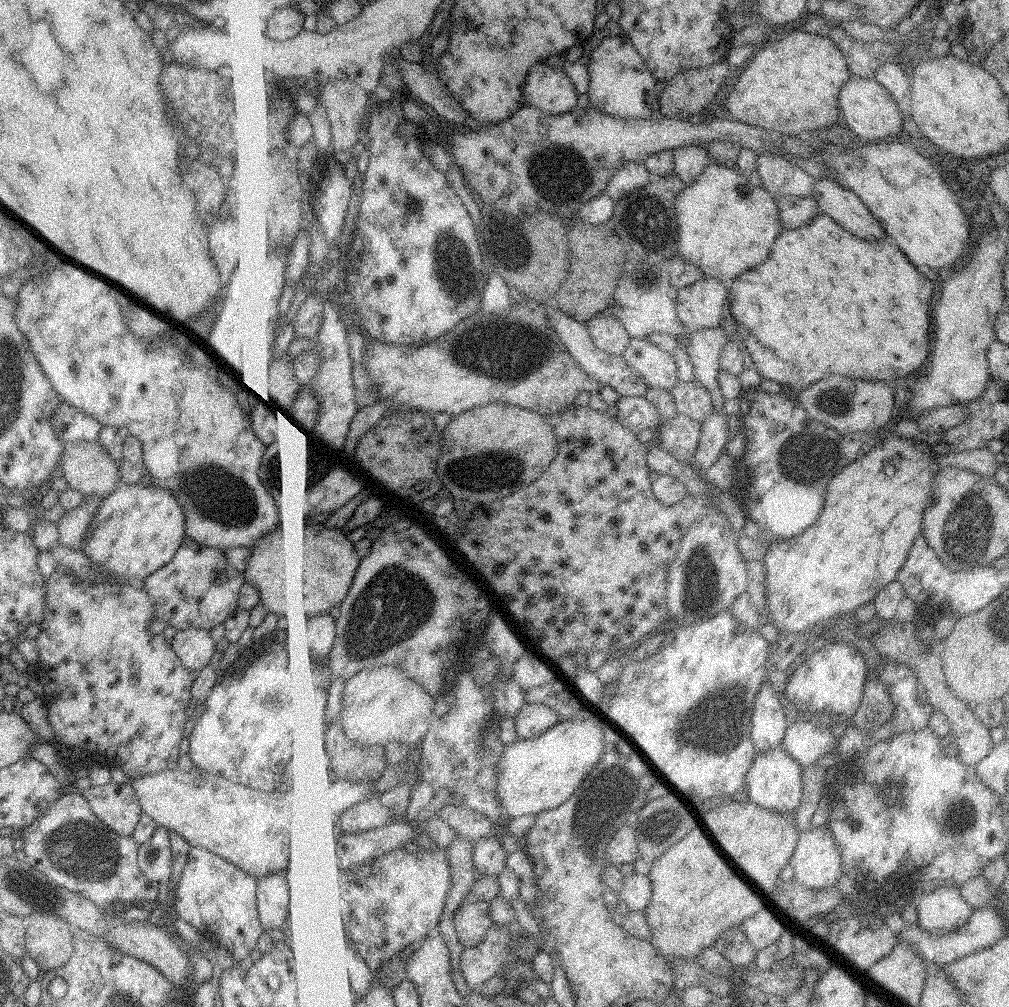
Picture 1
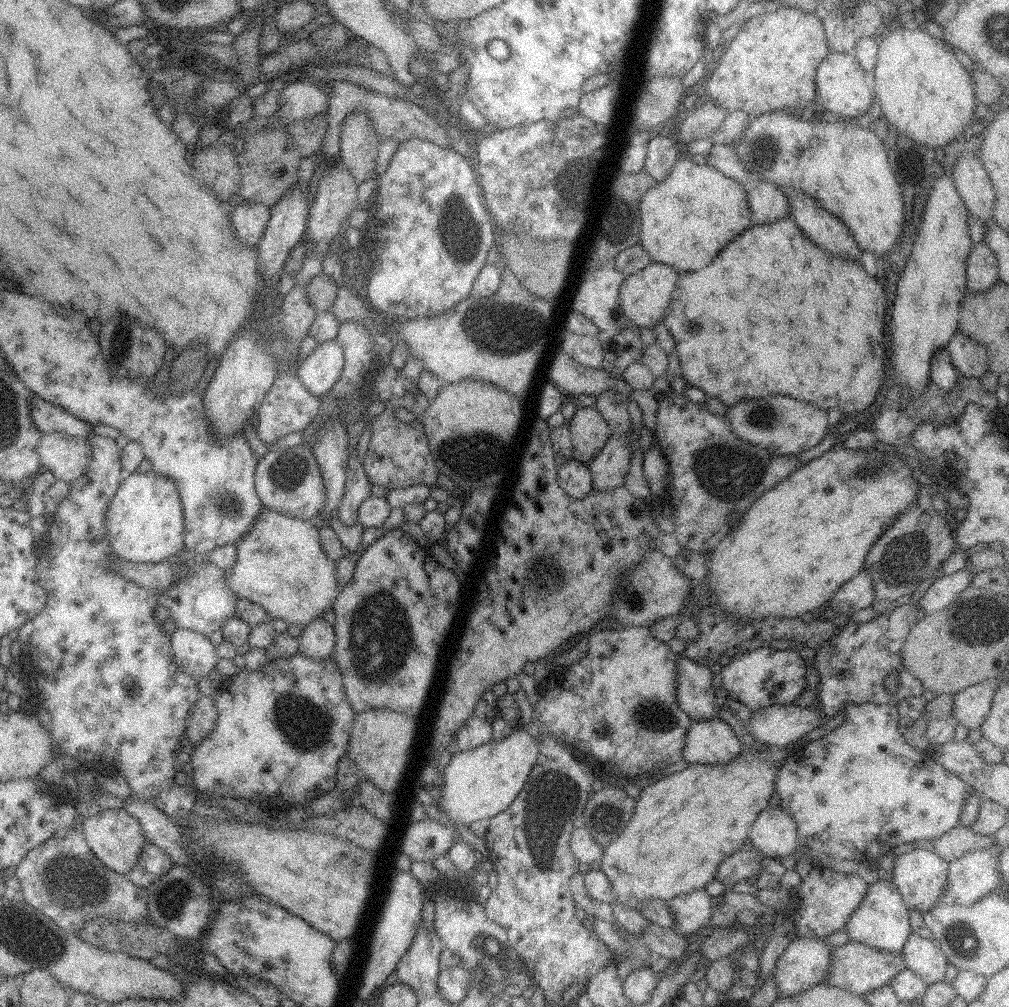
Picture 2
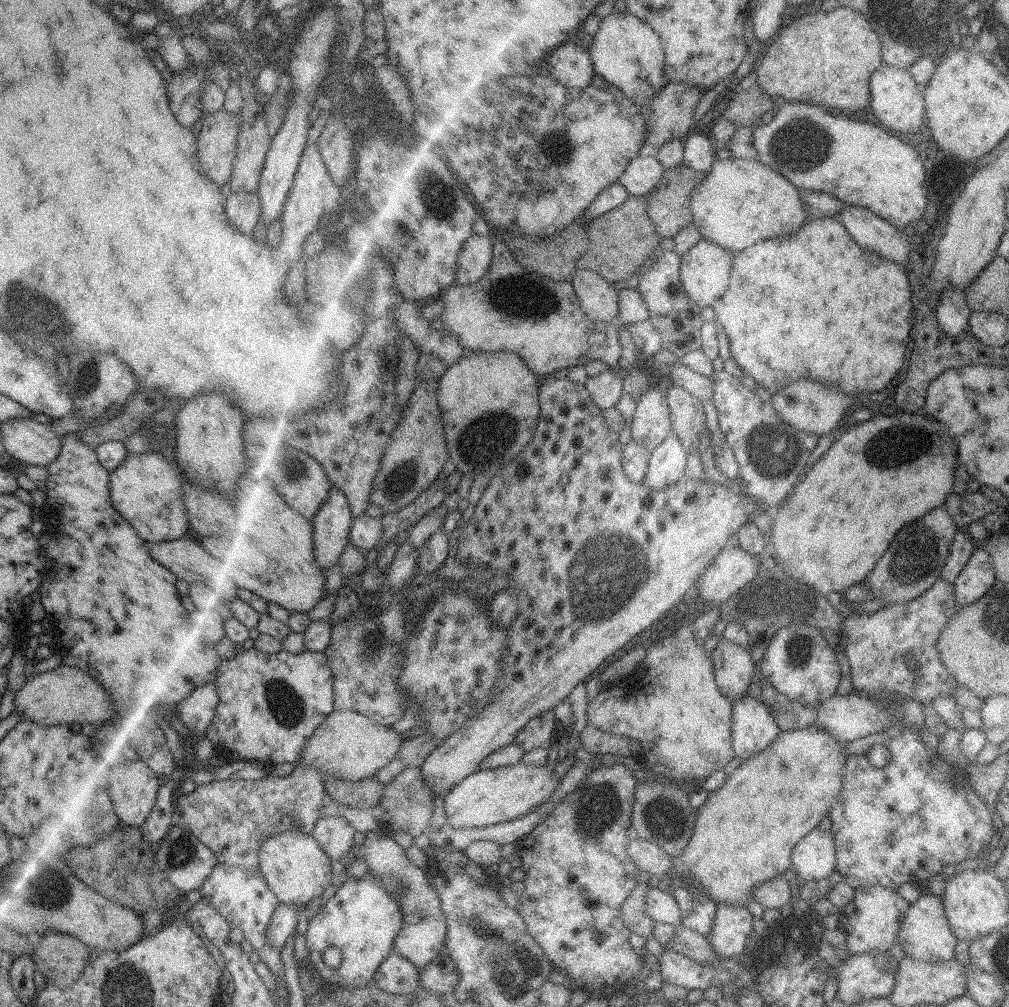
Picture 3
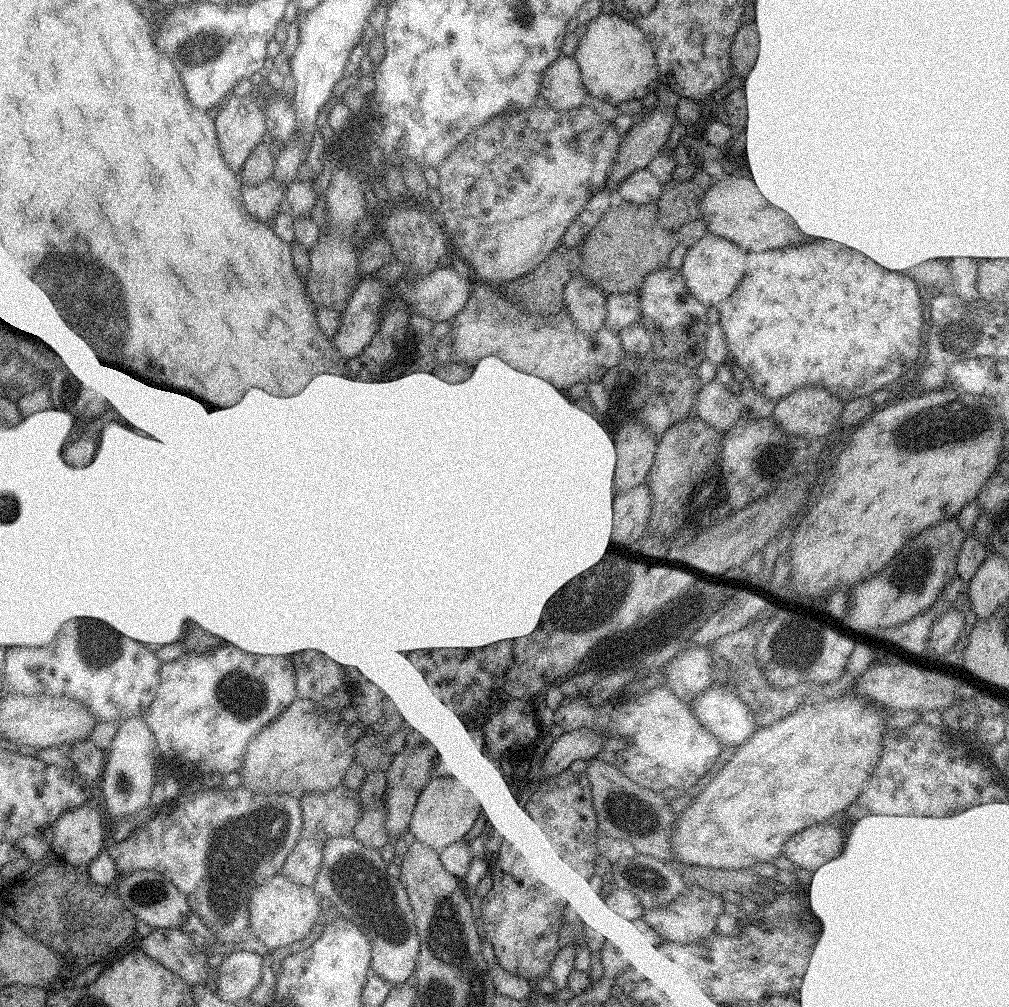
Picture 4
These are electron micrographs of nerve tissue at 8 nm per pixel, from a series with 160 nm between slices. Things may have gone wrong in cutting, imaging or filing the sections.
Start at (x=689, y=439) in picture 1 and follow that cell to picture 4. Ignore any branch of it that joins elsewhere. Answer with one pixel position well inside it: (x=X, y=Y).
(x=633, y=456)

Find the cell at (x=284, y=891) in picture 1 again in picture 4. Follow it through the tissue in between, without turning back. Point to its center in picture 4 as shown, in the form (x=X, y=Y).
(x=241, y=972)

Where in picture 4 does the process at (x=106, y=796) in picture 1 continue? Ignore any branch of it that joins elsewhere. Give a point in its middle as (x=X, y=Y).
(x=78, y=838)

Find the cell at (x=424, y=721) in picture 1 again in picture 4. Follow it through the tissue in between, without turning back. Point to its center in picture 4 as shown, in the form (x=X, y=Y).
(x=305, y=751)

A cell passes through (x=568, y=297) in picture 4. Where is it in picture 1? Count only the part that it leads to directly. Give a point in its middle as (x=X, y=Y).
(x=608, y=332)

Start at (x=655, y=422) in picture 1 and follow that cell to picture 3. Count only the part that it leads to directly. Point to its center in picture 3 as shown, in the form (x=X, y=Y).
(x=606, y=390)

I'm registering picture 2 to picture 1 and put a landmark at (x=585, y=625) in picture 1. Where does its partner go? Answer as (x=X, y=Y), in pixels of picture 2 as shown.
(x=521, y=612)

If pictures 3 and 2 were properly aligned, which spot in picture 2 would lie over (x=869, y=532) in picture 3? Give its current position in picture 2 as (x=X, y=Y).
(x=842, y=547)

